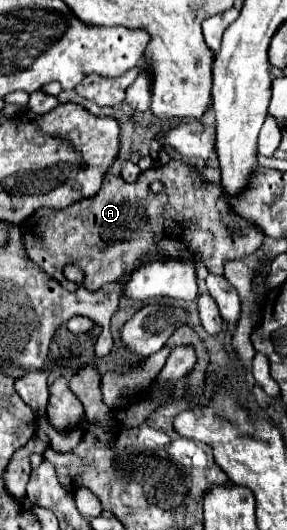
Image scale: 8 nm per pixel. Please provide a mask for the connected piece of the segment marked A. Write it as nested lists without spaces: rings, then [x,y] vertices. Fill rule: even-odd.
[[[171,161],[163,167],[149,169],[149,171],[141,173],[135,183],[127,183],[119,175],[107,173],[99,193],[93,199],[77,201],[77,203],[69,205],[67,209],[55,209],[55,211],[53,209],[39,209],[39,211],[35,211],[33,217],[25,219],[19,225],[21,235],[23,235],[23,245],[25,245],[29,259],[37,267],[41,267],[45,273],[49,273],[53,279],[57,279],[61,283],[61,287],[65,287],[67,291],[75,291],[77,283],[65,279],[63,267],[67,263],[75,263],[85,271],[83,285],[89,291],[97,291],[107,283],[123,281],[125,273],[127,275],[133,273],[137,267],[141,267],[143,263],[147,263],[151,259],[193,261],[199,257],[205,263],[205,267],[209,269],[209,273],[223,275],[223,265],[227,261],[235,261],[239,257],[257,253],[263,245],[263,239],[265,239],[261,229],[257,229],[257,225],[247,221],[245,217],[237,215],[237,211],[233,211],[229,207],[229,203],[223,195],[211,195],[205,189],[199,189],[199,191],[203,191],[203,195],[199,193],[199,197],[197,197],[197,187],[189,185],[183,189],[179,167],[181,167],[179,161]],[[153,181],[165,183],[165,189],[161,195],[151,193],[149,185]]]

